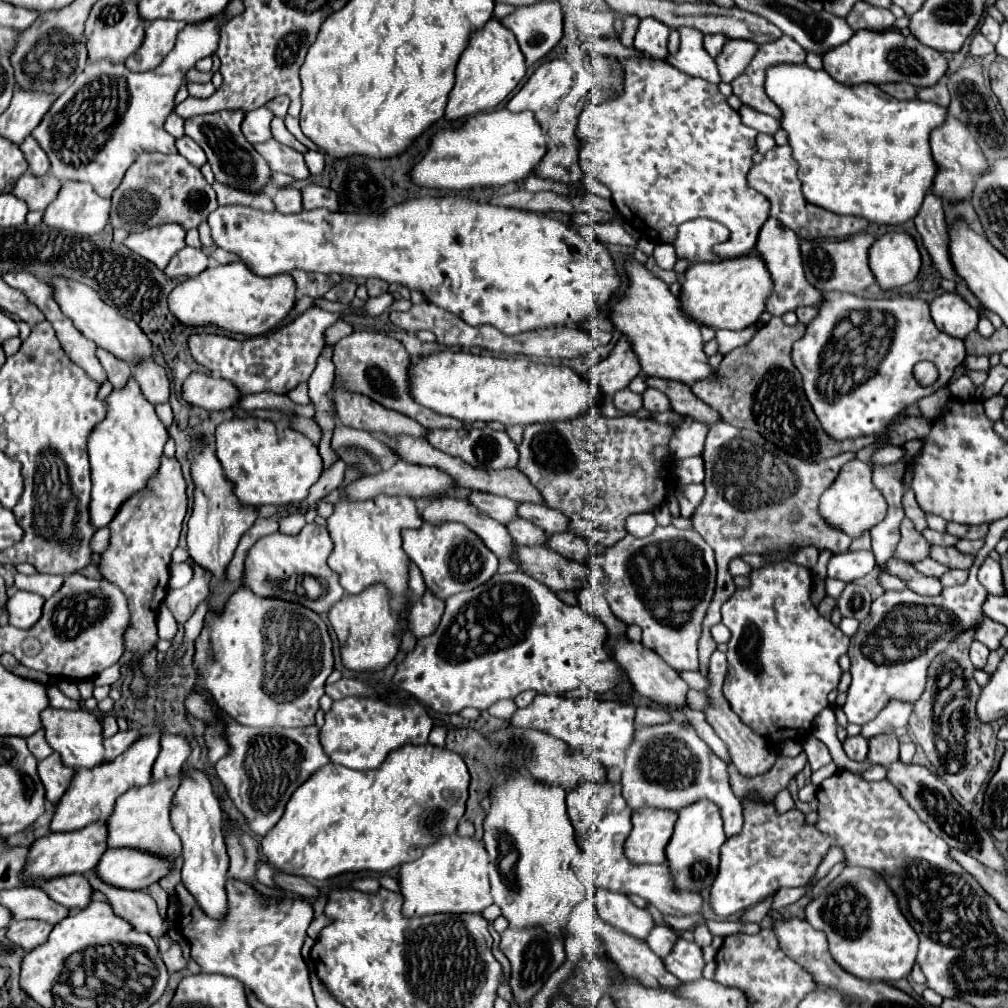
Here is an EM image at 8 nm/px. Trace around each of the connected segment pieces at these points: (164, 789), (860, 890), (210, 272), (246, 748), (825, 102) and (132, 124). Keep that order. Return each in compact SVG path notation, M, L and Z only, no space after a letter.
M183 774L173 776L173 778L163 778L163 780L151 780L143 788L131 788L123 796L119 796L115 810L111 818L107 820L109 848L123 848L123 846L139 848L139 850L147 850L159 856L177 858L181 854L181 840L171 826L169 810L173 806L173 796L181 784L181 778Z
M843 868L843 872L831 882L831 886L817 900L809 902L805 916L817 930L827 934L829 952L845 972L869 982L895 982L911 974L917 958L919 938L909 926L907 918L903 918L895 894L877 872L871 872L869 868Z
M243 262L211 266L195 278L177 284L167 298L171 314L189 328L215 326L231 334L259 336L273 330L295 304L295 280L291 274L261 278L251 274Z
M223 714L223 720L227 722L227 742L231 746L229 754L219 760L217 764L217 778L223 782L229 798L237 806L237 810L245 816L247 826L251 832L257 836L265 836L283 816L285 804L289 802L291 794L311 776L315 774L321 766L329 762L329 756L323 752L323 746L319 742L319 728L317 726L307 726L307 728L267 728L267 730L257 730L257 728L247 728L237 724L235 720L229 720L227 714Z
M773 64L767 68L765 92L781 110L781 128L789 136L789 146L797 162L797 176L809 204L841 216L857 216L871 224L897 226L919 212L923 196L931 190L937 166L931 158L929 132L945 122L947 108L931 102L899 102L881 92L875 84L845 86L835 82L825 70L811 70L807 64Z
M219 12L211 24L187 24L177 38L175 48L165 56L165 60L149 70L149 72L131 72L125 64L111 64L109 60L99 60L95 64L87 64L87 68L75 78L71 88L63 92L51 106L51 110L45 114L41 124L31 132L31 136L39 142L39 146L45 150L45 154L51 160L51 174L59 180L81 180L91 182L95 192L99 196L109 198L113 190L121 184L125 170L133 164L137 158L137 148L143 152L163 152L163 154L177 154L175 138L169 136L163 128L165 118L175 108L175 92L183 84L183 72L193 68L197 60L211 56L219 46L219 34L221 28L227 22L227 12Z

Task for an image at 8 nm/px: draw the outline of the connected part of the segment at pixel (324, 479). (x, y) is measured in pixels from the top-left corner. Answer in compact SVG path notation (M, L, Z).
M339 458L329 470L323 470L319 480L309 489L309 494L301 502L301 506L318 501L334 489L337 489L344 479L346 464Z

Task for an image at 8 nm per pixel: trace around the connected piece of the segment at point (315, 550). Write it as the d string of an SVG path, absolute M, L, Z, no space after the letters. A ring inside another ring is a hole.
M307 524L295 536L287 536L287 534L281 534L281 532L263 536L247 552L241 584L247 586L255 596L297 602L297 604L303 604L303 606L311 608L317 614L323 614L345 594L345 590L339 584L339 578L327 566L327 558L329 558L331 550L333 550L333 540L331 540L327 528L323 528L319 524ZM299 576L313 576L315 580L319 580L325 586L325 592L317 600L299 598L295 594L295 588L293 588L293 582Z

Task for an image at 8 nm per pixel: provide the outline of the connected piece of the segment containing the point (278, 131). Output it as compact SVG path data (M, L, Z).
M273 116L273 120L271 120L271 136L273 136L277 142L287 144L287 146L291 146L291 148L295 148L295 150L299 150L299 152L305 152L305 150L307 150L307 148L285 128L283 118Z

